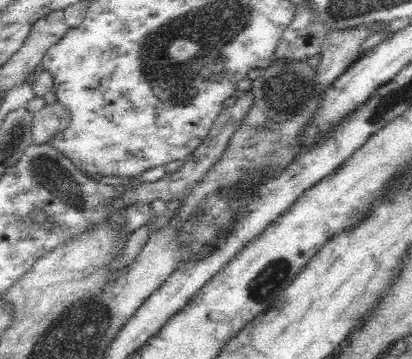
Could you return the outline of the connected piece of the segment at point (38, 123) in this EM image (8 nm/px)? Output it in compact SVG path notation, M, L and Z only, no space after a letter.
M57 102L46 104L33 113L31 124L34 144L40 145L48 142L58 131L64 130L70 122L71 114Z

